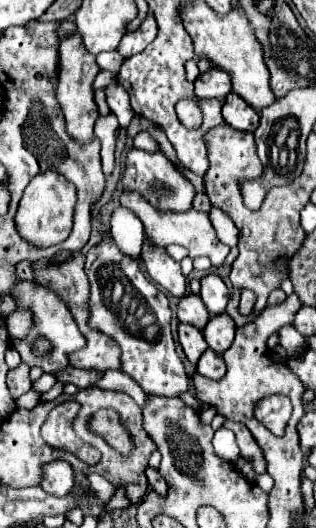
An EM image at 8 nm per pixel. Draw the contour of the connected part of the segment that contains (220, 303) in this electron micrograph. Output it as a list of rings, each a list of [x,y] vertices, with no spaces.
[[[208,274],[200,282],[202,282],[200,298],[204,300],[206,308],[212,314],[222,314],[224,308],[226,308],[226,304],[228,304],[228,300],[230,300],[230,290],[222,282],[222,278],[216,276],[216,274]]]

